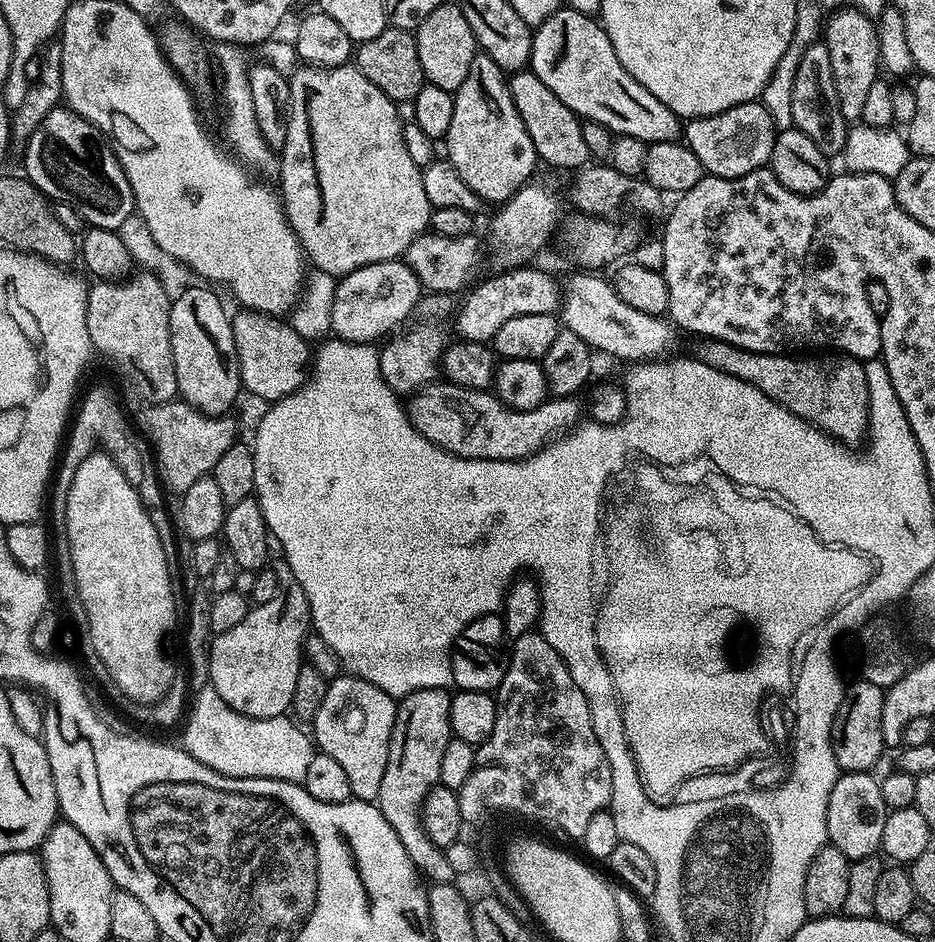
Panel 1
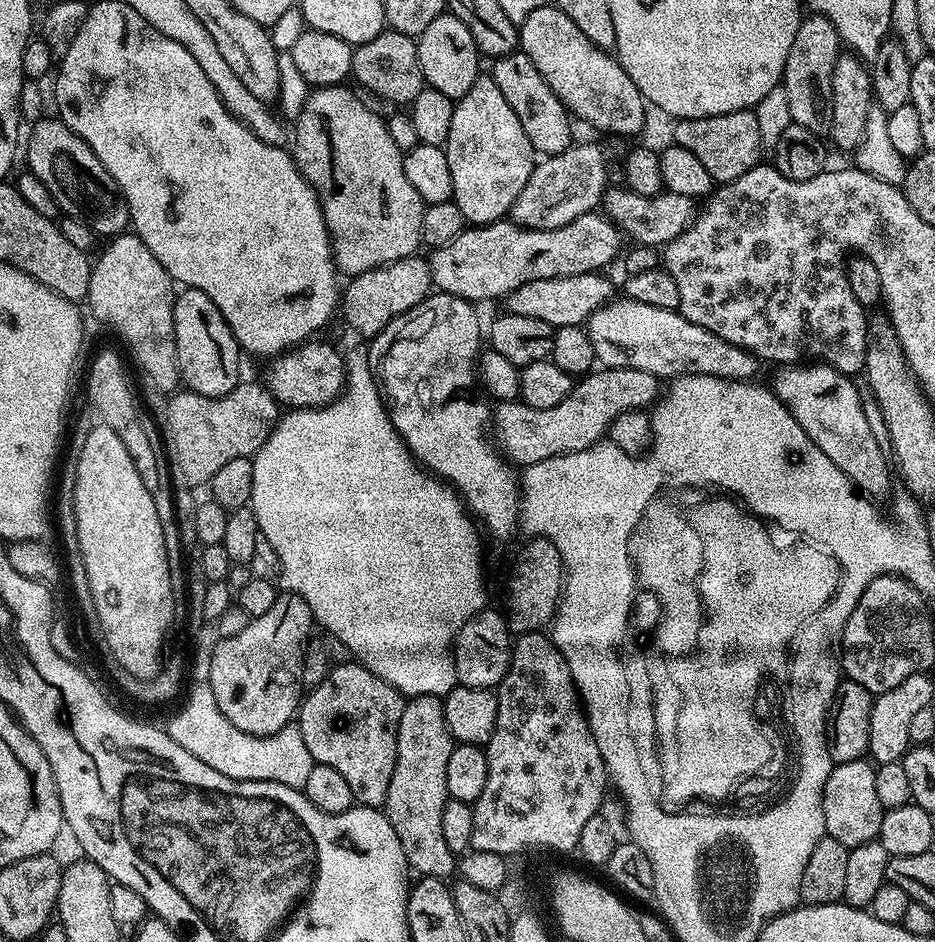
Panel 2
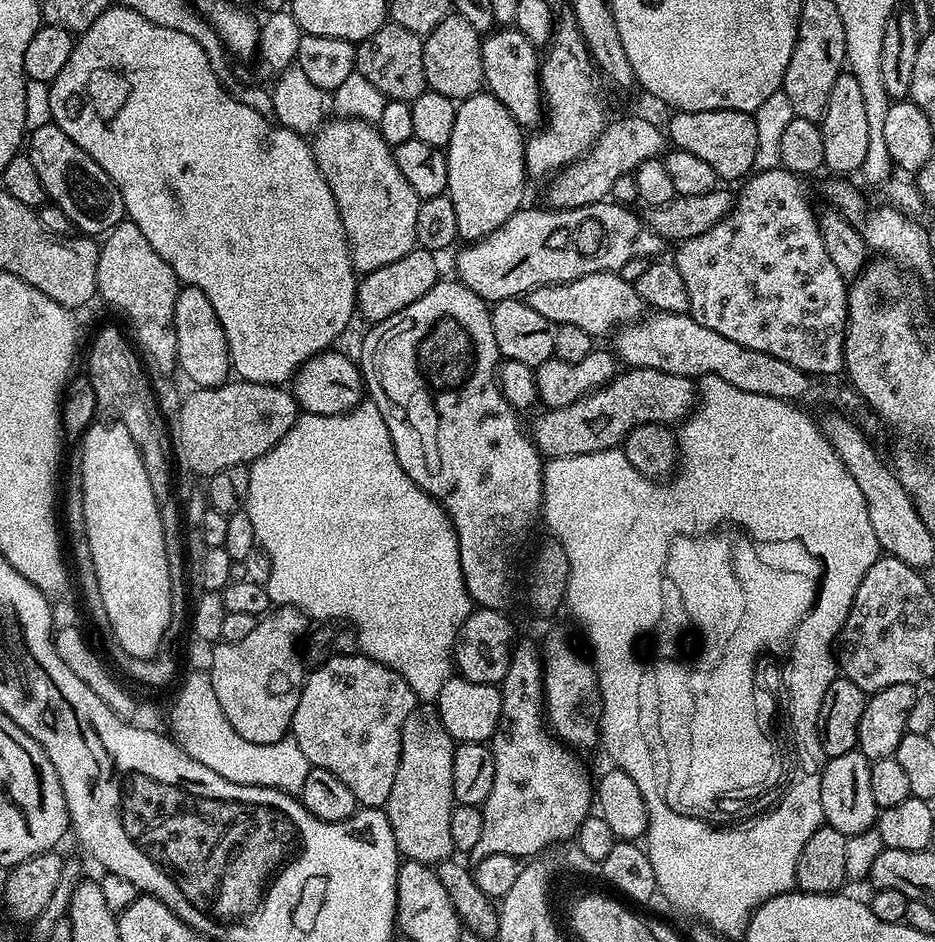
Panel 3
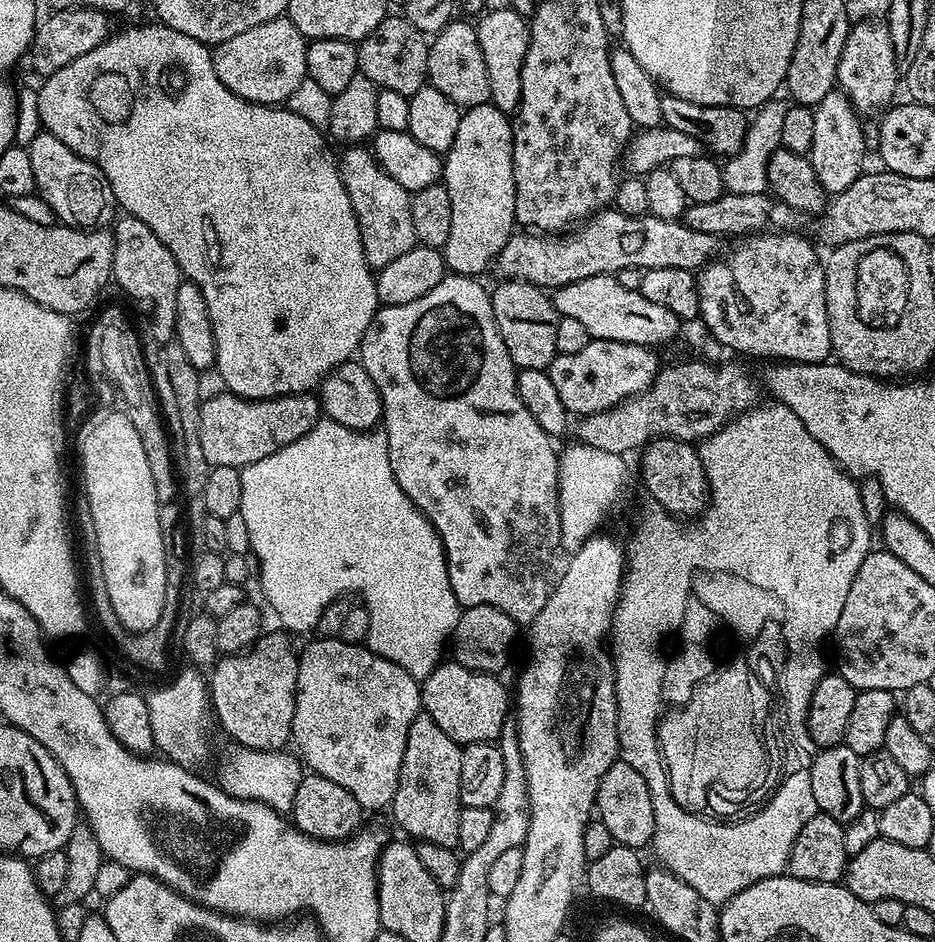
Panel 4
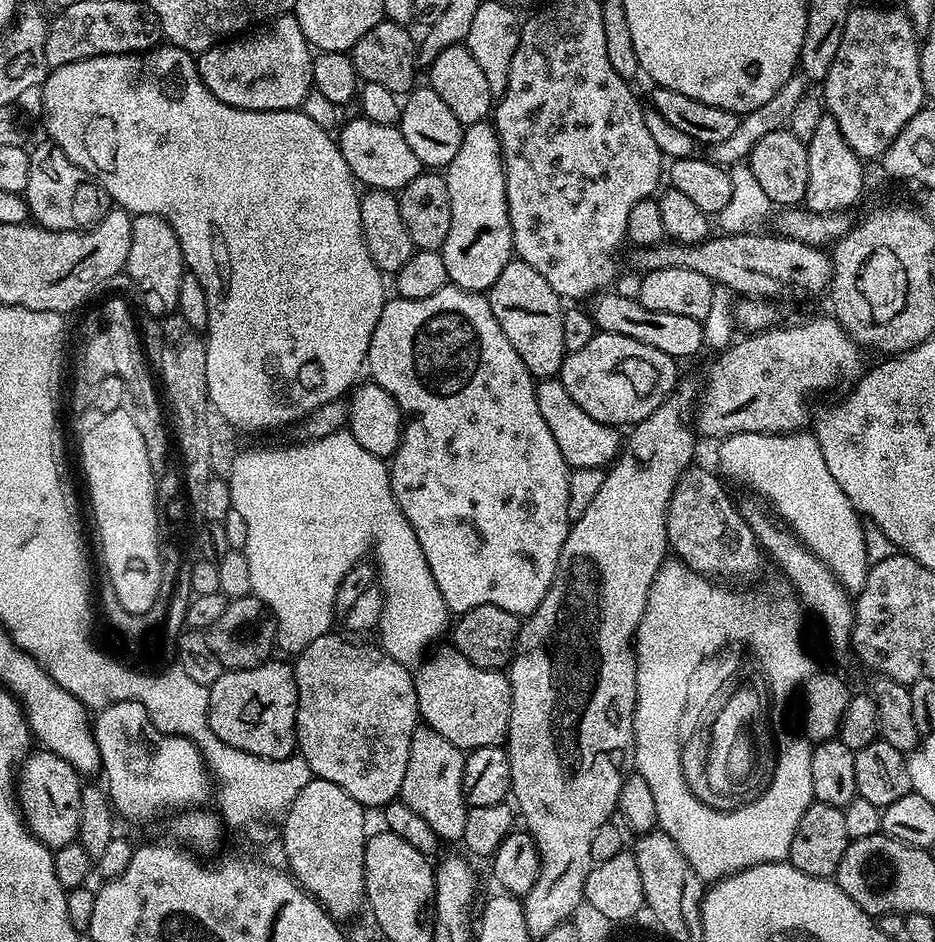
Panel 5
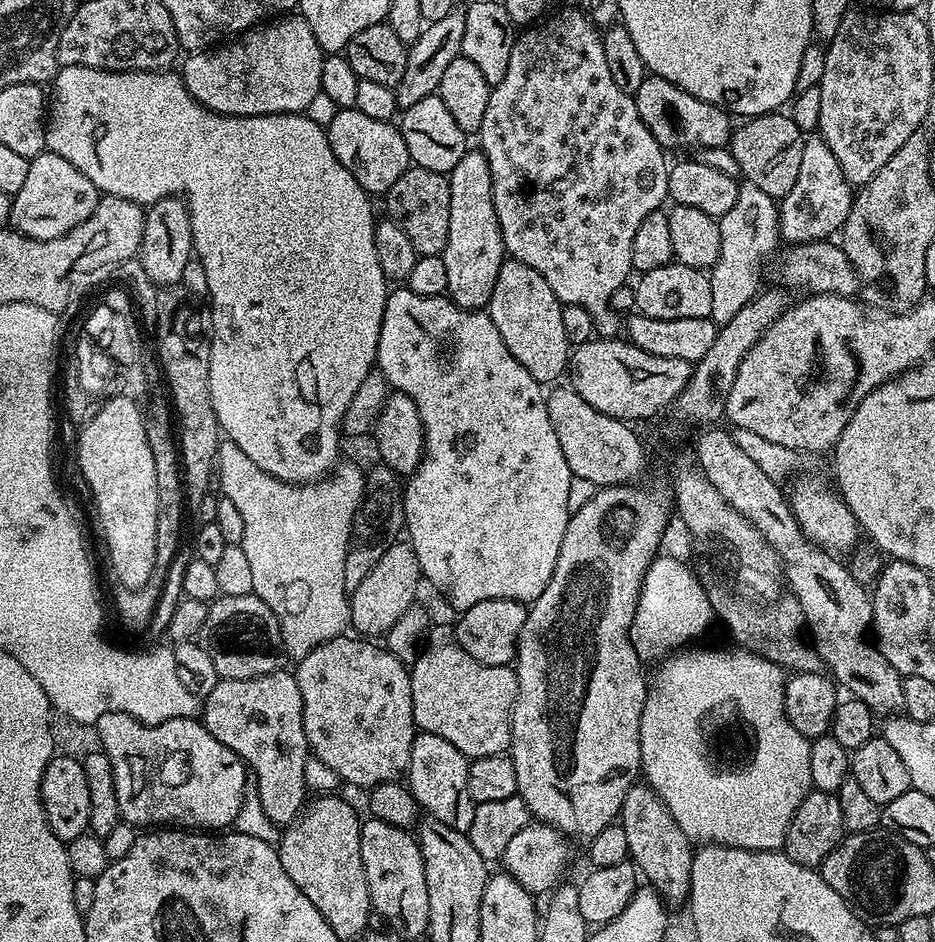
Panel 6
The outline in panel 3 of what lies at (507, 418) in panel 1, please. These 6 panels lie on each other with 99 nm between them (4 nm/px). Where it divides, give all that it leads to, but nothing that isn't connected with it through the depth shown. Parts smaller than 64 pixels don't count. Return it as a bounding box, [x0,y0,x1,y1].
[530,368,697,458]

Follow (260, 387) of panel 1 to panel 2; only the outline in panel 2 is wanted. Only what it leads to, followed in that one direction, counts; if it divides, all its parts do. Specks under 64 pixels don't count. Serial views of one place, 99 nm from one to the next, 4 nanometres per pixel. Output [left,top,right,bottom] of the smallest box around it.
[262,342,345,410]

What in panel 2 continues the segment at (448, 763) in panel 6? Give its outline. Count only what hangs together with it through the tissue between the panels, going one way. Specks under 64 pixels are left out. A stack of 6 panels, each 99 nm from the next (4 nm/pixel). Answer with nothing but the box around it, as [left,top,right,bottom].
[383,696,458,881]

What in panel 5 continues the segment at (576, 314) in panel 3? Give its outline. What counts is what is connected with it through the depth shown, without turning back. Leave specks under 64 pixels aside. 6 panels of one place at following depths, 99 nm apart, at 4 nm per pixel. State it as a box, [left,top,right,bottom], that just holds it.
[591,290,705,358]

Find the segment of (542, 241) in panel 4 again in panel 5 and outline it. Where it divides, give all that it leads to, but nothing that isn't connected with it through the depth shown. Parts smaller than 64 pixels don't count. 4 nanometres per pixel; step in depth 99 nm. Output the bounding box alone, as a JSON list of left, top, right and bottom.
[632,231,832,298]

